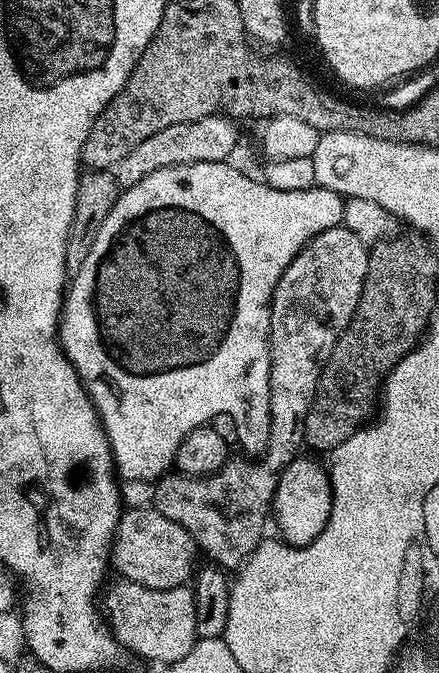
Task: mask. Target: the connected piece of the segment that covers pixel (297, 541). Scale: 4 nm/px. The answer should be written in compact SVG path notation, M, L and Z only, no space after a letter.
M305 454L297 455L284 467L280 481L276 484L276 497L272 500L271 515L280 531L279 539L294 548L305 548L313 544L322 534L332 513L332 477L329 469Z

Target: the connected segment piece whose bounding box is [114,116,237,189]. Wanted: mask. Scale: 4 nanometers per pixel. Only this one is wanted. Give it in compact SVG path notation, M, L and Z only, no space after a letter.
M207 116L194 122L178 122L166 126L166 130L158 130L158 134L153 134L151 138L146 138L146 142L134 146L134 150L130 150L130 154L115 165L116 180L121 189L126 189L142 182L142 178L149 176L154 170L194 162L227 161L228 155L236 148L236 124L235 119L227 116Z

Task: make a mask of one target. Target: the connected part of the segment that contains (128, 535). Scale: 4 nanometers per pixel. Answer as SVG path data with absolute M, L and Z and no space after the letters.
M155 507L132 508L123 513L120 521L117 536L114 541L114 566L125 576L125 581L141 584L143 588L153 588L154 590L166 590L167 588L183 588L193 579L194 571L192 567L196 564L198 549L194 538L178 522L170 522Z

